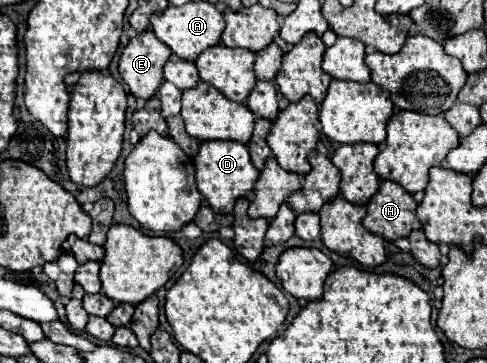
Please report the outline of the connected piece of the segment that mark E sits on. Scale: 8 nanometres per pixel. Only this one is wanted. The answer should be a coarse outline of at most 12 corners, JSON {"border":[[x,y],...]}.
{"border":[[150,28],[120,54],[118,70],[136,98],[162,84],[170,48]]}

